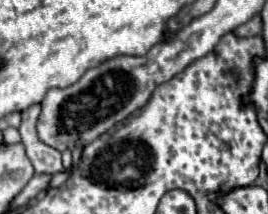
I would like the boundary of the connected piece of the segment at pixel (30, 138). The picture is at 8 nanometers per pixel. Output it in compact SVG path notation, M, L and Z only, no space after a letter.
M31 106L29 110L23 112L23 122L19 126L21 132L21 142L25 146L27 158L31 160L33 168L37 174L57 174L63 170L61 164L61 152L57 152L55 148L47 146L45 142L39 140L37 136L37 116L39 116L39 106Z

